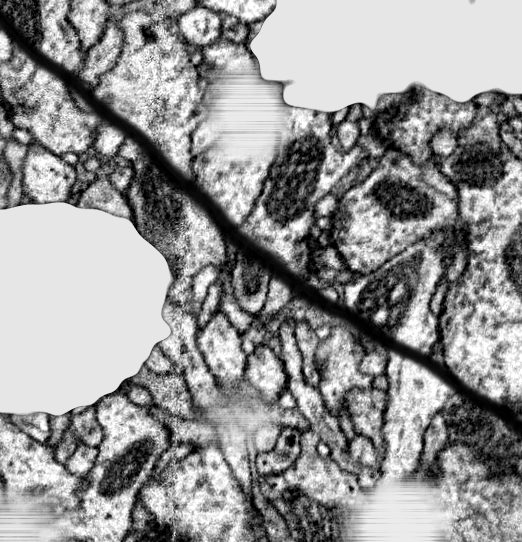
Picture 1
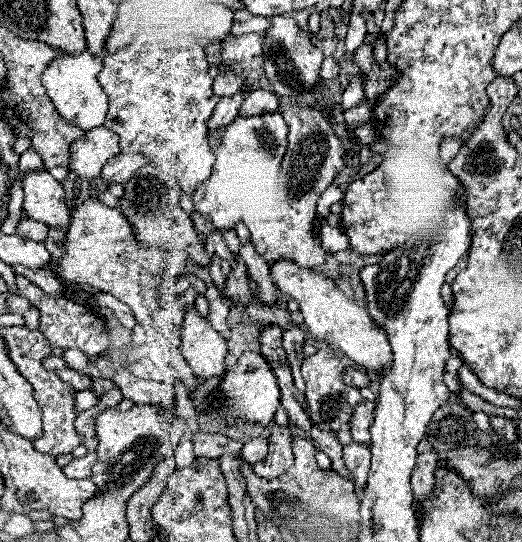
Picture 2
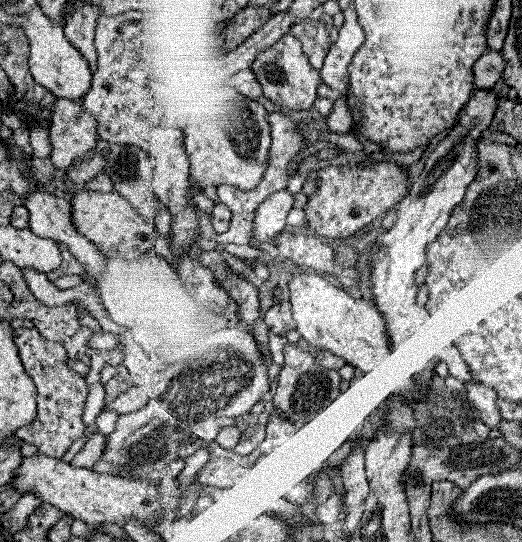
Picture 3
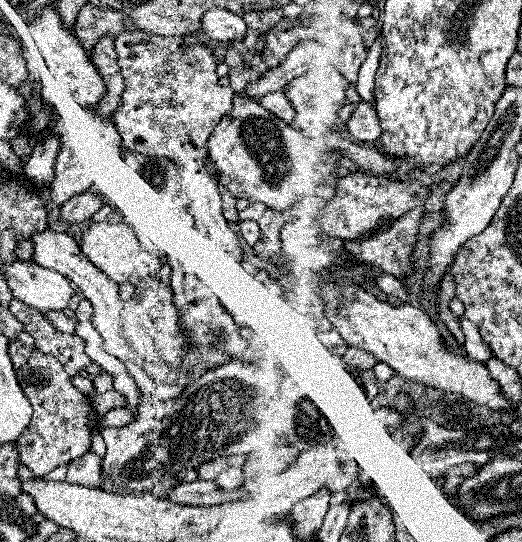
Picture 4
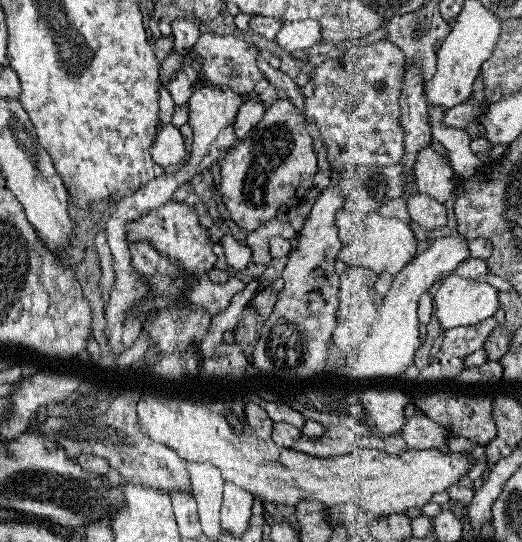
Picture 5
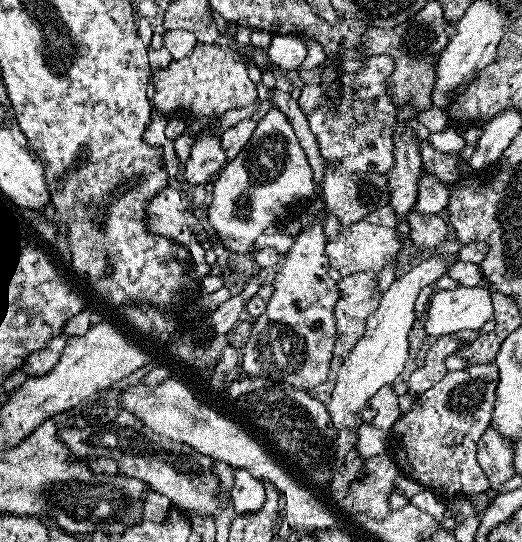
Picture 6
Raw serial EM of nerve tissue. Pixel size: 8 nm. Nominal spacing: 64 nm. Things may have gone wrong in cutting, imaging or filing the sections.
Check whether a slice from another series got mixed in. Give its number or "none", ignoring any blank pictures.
none

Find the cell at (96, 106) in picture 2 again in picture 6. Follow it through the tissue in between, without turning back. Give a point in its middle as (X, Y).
(473, 48)

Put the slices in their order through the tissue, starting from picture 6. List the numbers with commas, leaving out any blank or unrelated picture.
6, 5, 4, 3, 2, 1

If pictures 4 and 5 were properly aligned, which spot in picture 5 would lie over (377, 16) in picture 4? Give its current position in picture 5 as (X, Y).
(152, 38)

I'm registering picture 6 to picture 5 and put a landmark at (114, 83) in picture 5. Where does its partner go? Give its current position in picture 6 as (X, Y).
(101, 70)

